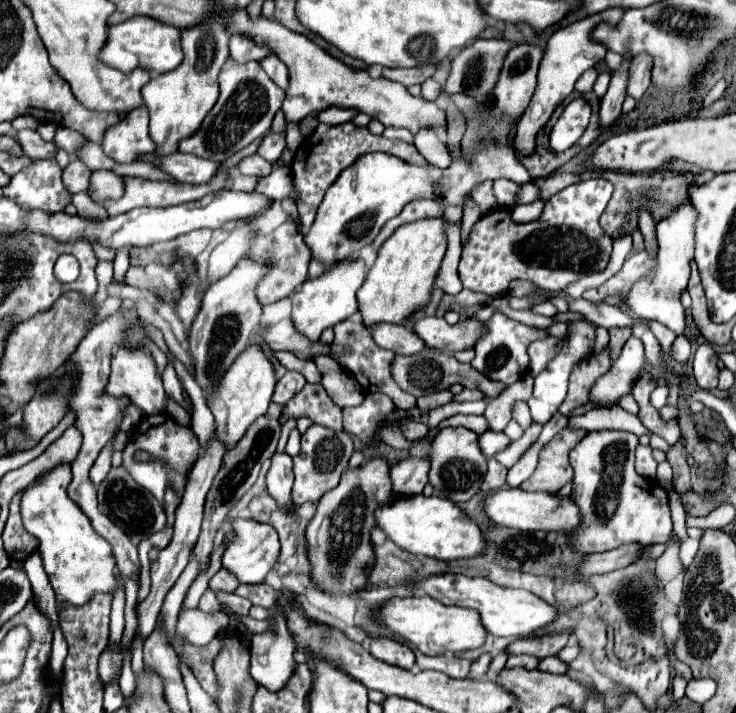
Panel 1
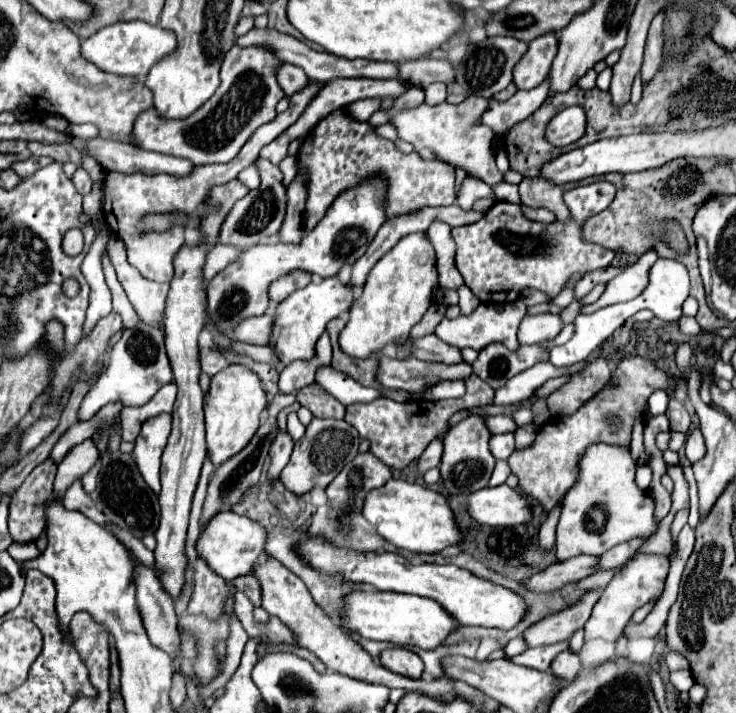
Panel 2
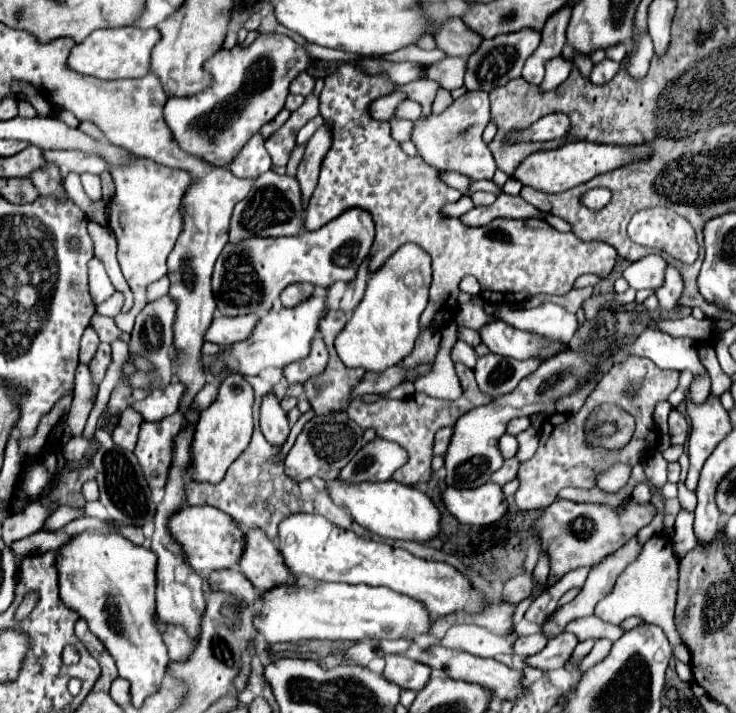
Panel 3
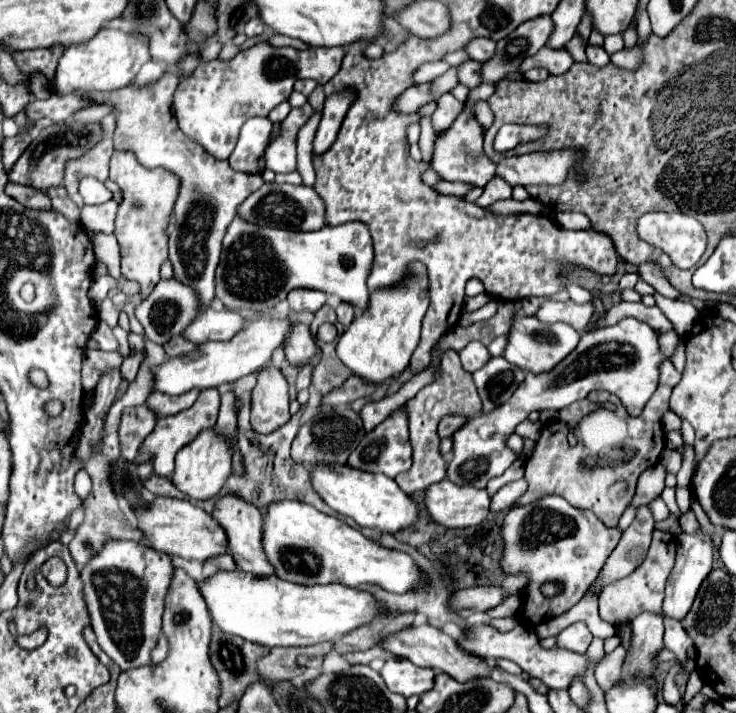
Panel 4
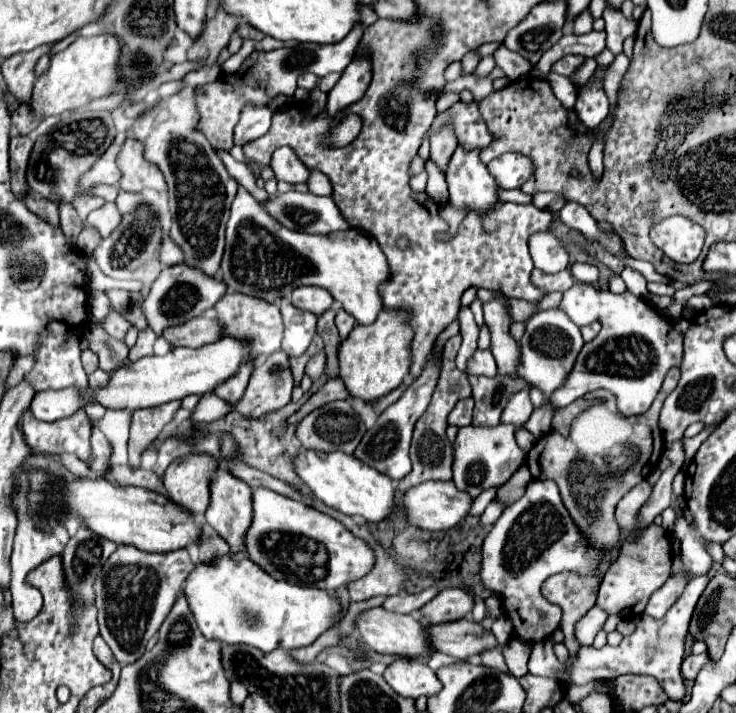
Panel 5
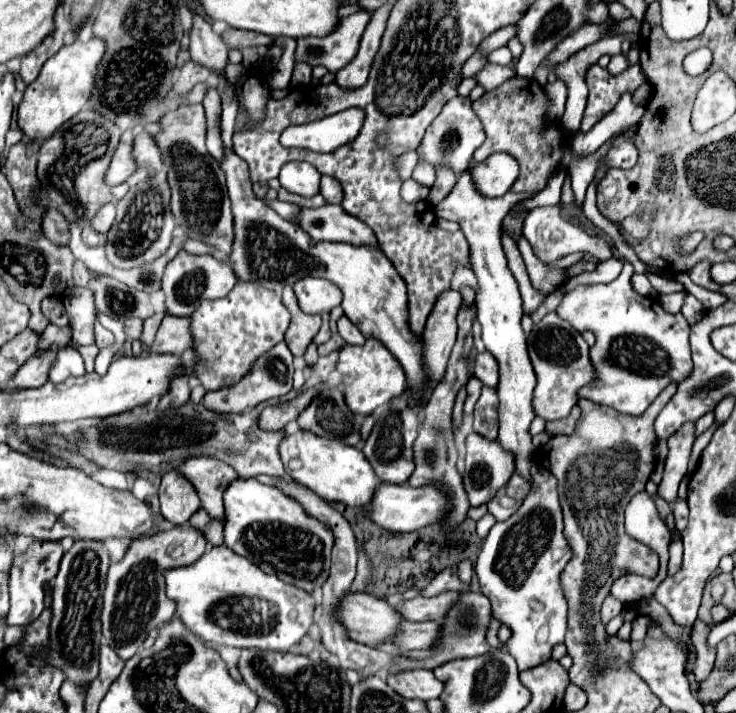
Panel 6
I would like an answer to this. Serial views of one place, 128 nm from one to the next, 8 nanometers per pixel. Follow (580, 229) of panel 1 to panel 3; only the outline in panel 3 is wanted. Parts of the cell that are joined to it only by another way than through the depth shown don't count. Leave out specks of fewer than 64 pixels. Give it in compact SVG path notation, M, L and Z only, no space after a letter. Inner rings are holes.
M344 64L340 72L328 76L324 80L324 90L320 94L320 114L326 124L332 124L332 146L322 160L320 180L306 208L306 230L318 230L326 222L334 220L348 208L364 208L372 214L376 224L376 240L370 250L368 270L374 272L382 266L382 262L396 252L398 246L406 242L414 242L424 248L432 256L432 286L430 286L430 302L422 314L424 326L443 326L455 318L458 311L456 296L458 282L472 274L480 282L480 296L488 304L500 306L516 306L526 298L536 294L556 294L562 296L572 290L572 284L582 274L598 274L606 276L614 268L616 250L604 242L582 242L572 232L558 232L548 226L544 220L528 218L528 220L512 220L512 218L496 218L486 226L468 228L460 224L458 218L438 218L438 212L444 204L458 200L458 190L450 188L442 178L440 170L428 166L420 156L406 156L398 142L390 136L390 124L370 118L368 106L378 96L386 96L394 90L394 84L386 76L366 76L358 68ZM592 188L592 190L584 192L580 202L590 210L600 210L610 202L610 198L612 198L612 192L608 188Z

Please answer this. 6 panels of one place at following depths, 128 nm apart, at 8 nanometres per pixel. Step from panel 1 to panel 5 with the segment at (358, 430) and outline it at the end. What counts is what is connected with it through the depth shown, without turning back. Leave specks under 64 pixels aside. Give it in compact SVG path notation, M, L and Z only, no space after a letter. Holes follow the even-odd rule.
M458 334L458 336L450 338L444 346L440 380L434 388L428 410L420 416L420 420L416 422L416 428L414 428L414 436L412 436L412 472L398 482L398 492L406 492L408 488L412 488L420 482L426 482L426 480L450 480L452 478L452 444L446 440L446 416L458 400L472 398L468 376L464 372L460 372L454 364L460 342L462 342L462 338Z

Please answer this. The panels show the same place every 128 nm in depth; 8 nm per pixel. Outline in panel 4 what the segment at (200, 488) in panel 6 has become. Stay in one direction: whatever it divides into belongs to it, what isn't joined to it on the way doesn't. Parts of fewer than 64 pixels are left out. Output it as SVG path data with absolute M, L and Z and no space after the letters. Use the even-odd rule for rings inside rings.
M224 496L212 516L220 522L220 526L226 530L228 534L228 546L232 552L232 558L236 562L236 566L242 572L252 572L254 576L274 576L274 568L272 564L268 564L268 558L264 556L264 548L262 548L262 534L264 534L264 520L262 514L258 512L256 506L236 498L236 496Z

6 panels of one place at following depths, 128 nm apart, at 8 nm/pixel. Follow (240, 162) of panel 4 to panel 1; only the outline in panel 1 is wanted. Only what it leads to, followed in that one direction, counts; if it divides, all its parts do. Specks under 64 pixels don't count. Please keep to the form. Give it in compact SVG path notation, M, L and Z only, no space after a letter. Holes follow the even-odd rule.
M276 168L272 174L268 174L266 178L262 178L256 186L258 192L270 196L272 200L298 200L298 194L294 190L294 180L290 176L290 168Z

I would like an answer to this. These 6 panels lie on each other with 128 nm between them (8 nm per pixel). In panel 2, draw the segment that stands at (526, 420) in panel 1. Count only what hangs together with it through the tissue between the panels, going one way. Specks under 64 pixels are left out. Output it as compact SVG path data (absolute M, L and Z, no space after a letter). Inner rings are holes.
M534 423L526 424L519 427L515 432L515 445L517 449L522 449L530 446L537 436L537 427Z

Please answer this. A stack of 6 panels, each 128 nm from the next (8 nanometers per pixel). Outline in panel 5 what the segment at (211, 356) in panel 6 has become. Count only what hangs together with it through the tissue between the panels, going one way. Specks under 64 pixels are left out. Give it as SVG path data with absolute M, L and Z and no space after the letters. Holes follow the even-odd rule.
M226 294L216 306L216 318L220 320L220 324L224 326L224 334L230 336L248 336L254 342L254 354L268 354L268 352L276 352L280 350L280 342L282 342L282 316L280 310L274 304L268 304L260 298L252 298L252 296L242 296L242 294ZM252 364L248 366L242 366L240 372L236 376L232 376L230 380L226 380L224 384L220 384L214 392L216 396L220 396L222 400L226 400L228 404L236 404L242 396L244 396L244 388L248 386L248 380L250 380L250 374L252 374Z

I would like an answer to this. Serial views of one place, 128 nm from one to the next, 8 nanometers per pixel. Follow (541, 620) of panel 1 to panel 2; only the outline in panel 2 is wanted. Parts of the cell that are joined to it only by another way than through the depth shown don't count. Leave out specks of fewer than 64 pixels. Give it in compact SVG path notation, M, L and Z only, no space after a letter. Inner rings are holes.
M308 538L308 540L300 542L298 552L312 568L322 570L326 574L340 572L344 576L344 580L372 584L378 590L418 594L418 596L432 598L438 604L442 604L464 626L510 630L518 622L522 622L528 612L528 606L520 594L516 594L504 586L498 586L490 580L478 578L478 576L470 574L468 570L462 570L452 564L446 564L446 566L414 564L414 562L410 562L398 554L392 554L392 552L360 554L360 552L344 550L344 548L332 548L322 538Z

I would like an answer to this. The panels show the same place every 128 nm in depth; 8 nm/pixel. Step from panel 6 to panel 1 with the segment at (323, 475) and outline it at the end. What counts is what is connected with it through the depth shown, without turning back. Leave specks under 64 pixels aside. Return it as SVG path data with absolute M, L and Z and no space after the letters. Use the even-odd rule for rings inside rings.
M410 496L394 498L390 504L376 510L376 524L402 550L416 556L430 556L438 560L460 560L482 556L488 548L478 524L468 518L452 500L440 496Z

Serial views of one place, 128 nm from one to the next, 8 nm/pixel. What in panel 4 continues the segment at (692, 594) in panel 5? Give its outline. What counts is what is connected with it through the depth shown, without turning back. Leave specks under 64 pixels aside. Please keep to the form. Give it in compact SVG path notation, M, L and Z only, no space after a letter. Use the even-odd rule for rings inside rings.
M698 528L692 534L682 532L678 536L678 554L676 554L676 568L672 570L668 584L666 584L666 598L664 598L664 614L676 620L682 620L688 614L688 608L692 606L692 600L702 584L702 580L712 570L712 554L714 554L714 542L710 534L706 534L702 528ZM518 624L516 628L508 630L508 632L500 632L494 626L470 626L468 628L468 638L462 642L462 648L486 658L486 660L498 660L498 658L508 658L512 662L516 662L528 676L540 678L548 688L568 688L568 684L572 682L574 676L584 674L586 666L588 666L588 658L584 654L576 654L576 652L566 652L562 648L552 648L552 650L544 650L538 644L538 636L534 634L534 630L530 630L524 624Z

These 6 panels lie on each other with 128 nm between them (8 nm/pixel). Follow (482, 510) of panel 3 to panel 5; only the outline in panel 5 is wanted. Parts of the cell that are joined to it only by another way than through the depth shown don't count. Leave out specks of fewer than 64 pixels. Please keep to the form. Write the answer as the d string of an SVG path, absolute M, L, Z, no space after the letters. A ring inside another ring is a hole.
M428 480L428 482L422 482L414 488L410 488L402 496L402 504L406 508L410 524L424 528L424 530L450 530L450 528L454 528L460 520L464 520L470 514L472 502L474 502L472 496L468 496L468 492L460 492L452 480L448 480L448 482Z

